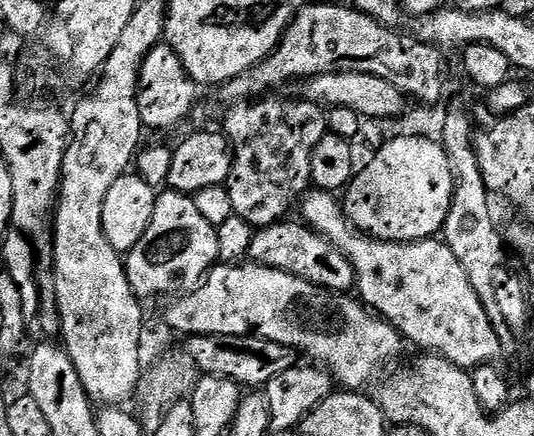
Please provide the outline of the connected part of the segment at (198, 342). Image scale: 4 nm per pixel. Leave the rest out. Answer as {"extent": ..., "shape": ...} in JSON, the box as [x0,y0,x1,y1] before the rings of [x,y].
{"extent":[184,335,296,389],"shape":[[[196,335],[189,340],[190,343],[184,347],[185,354],[198,367],[202,375],[219,375],[225,379],[231,379],[234,383],[246,389],[262,389],[272,377],[280,377],[288,369],[296,366],[295,348],[285,347],[276,341],[262,339],[259,335]]]}

